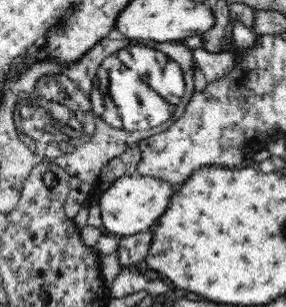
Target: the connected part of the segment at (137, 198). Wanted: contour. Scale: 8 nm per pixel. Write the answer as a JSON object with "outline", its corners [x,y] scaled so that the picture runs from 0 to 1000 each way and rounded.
{"outline":[[[479,567],[416,580],[357,625],[343,651],[346,687],[360,717],[353,746],[367,762],[451,769],[497,759],[538,736],[556,704],[587,684],[591,651],[608,632],[598,599],[556,580],[493,577]]]}

